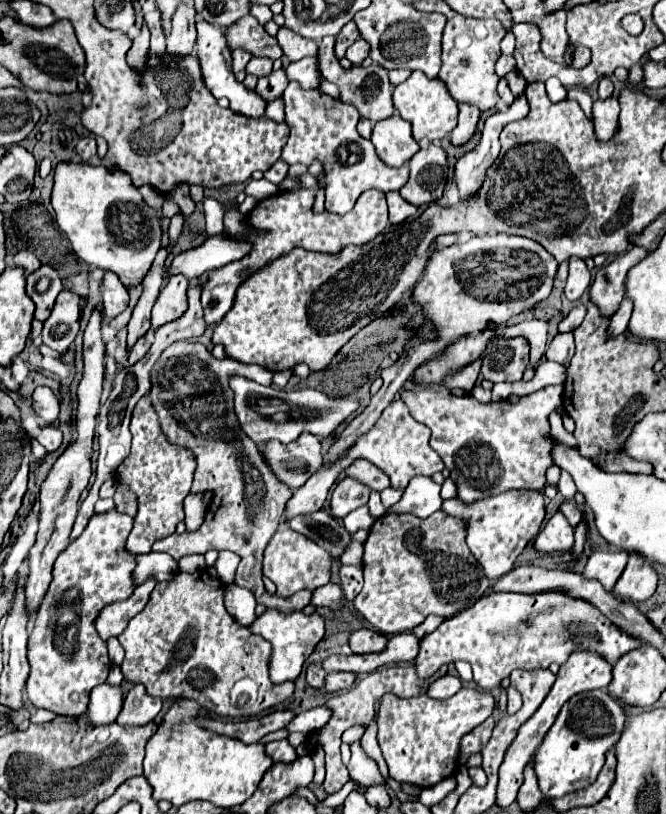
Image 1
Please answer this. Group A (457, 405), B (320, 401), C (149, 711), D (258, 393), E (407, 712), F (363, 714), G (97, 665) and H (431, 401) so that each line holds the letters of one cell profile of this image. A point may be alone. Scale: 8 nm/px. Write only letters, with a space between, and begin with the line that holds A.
A H
B D
C
E
F
G

